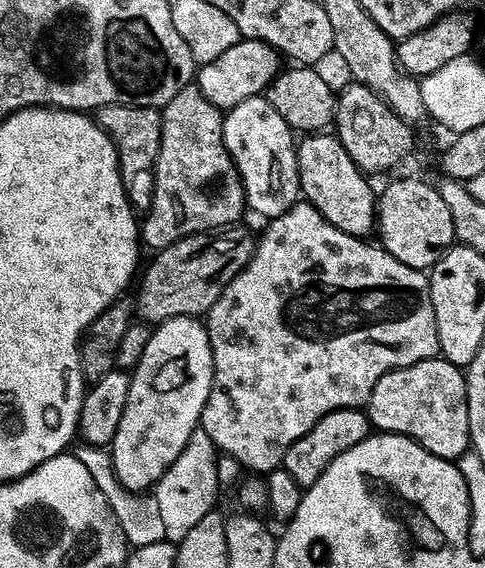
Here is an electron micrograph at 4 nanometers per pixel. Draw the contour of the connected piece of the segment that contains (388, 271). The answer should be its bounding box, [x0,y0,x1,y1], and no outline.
[199,202,440,474]

